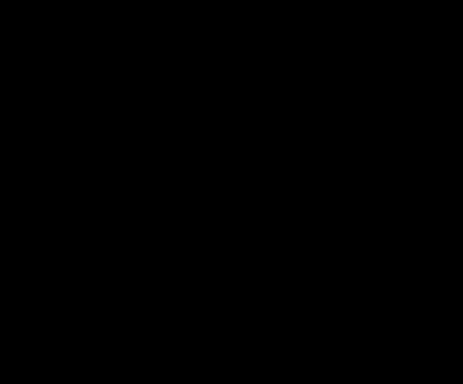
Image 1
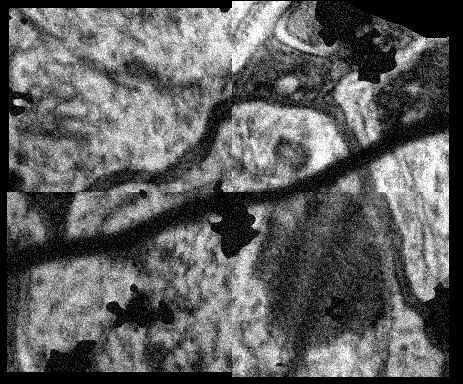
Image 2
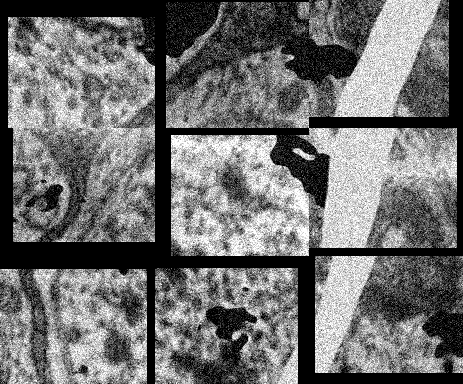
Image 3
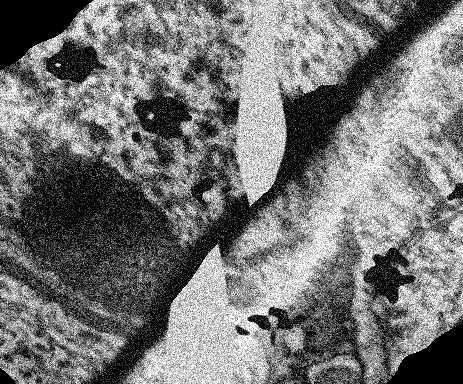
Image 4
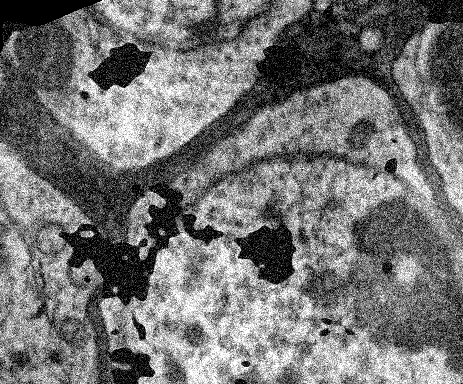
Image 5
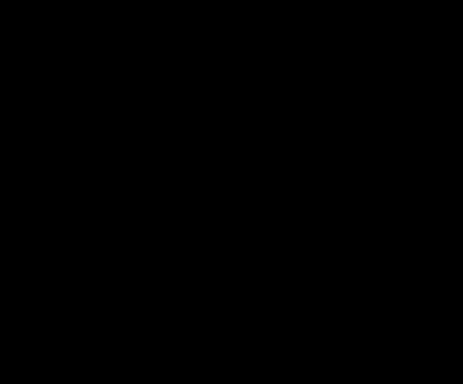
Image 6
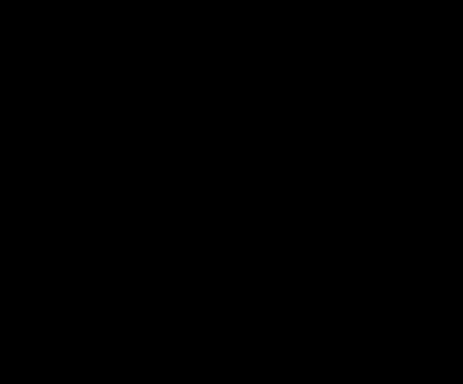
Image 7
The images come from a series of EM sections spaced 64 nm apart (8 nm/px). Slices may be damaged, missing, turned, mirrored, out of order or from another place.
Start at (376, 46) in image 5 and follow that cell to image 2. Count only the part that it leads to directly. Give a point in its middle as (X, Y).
(288, 85)

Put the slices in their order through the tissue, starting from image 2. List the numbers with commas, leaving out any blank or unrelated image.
2, 4, 3, 5

